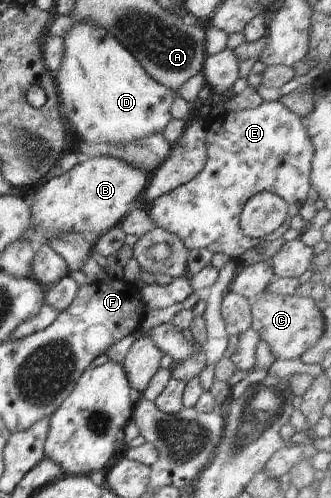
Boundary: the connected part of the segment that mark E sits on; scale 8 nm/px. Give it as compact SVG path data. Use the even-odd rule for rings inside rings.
M280 100L262 102L257 108L237 112L225 112L221 118L216 118L205 128L207 135L207 158L202 171L176 189L161 195L151 201L152 208L149 216L156 228L162 228L177 235L189 249L209 249L212 253L226 253L235 261L239 261L242 254L249 249L259 246L262 242L269 242L278 238L290 228L292 217L299 213L300 206L306 200L306 193L310 191L311 159L314 157L314 146L305 130L303 119L286 109ZM270 191L279 195L289 207L288 216L282 225L263 238L249 238L239 226L243 205L256 193Z

